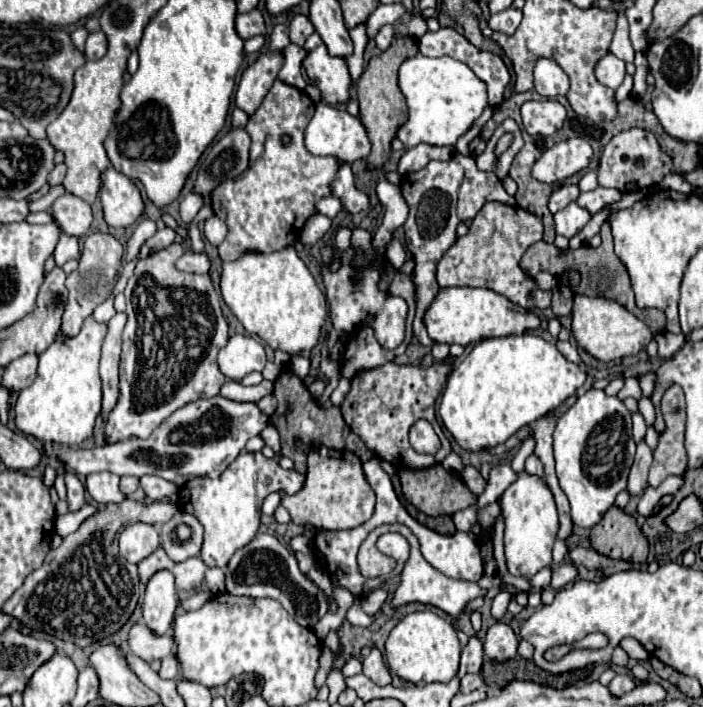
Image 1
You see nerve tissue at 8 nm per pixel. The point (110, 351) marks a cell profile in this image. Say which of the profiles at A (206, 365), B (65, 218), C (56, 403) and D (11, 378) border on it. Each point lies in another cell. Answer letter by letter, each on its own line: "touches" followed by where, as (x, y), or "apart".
A: touches (119, 366)
B: apart
C: touches (99, 368)
D: apart

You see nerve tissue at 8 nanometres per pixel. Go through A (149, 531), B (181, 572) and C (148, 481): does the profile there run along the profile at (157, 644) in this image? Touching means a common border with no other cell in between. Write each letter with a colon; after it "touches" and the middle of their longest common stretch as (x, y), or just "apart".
A: apart
B: apart
C: apart

